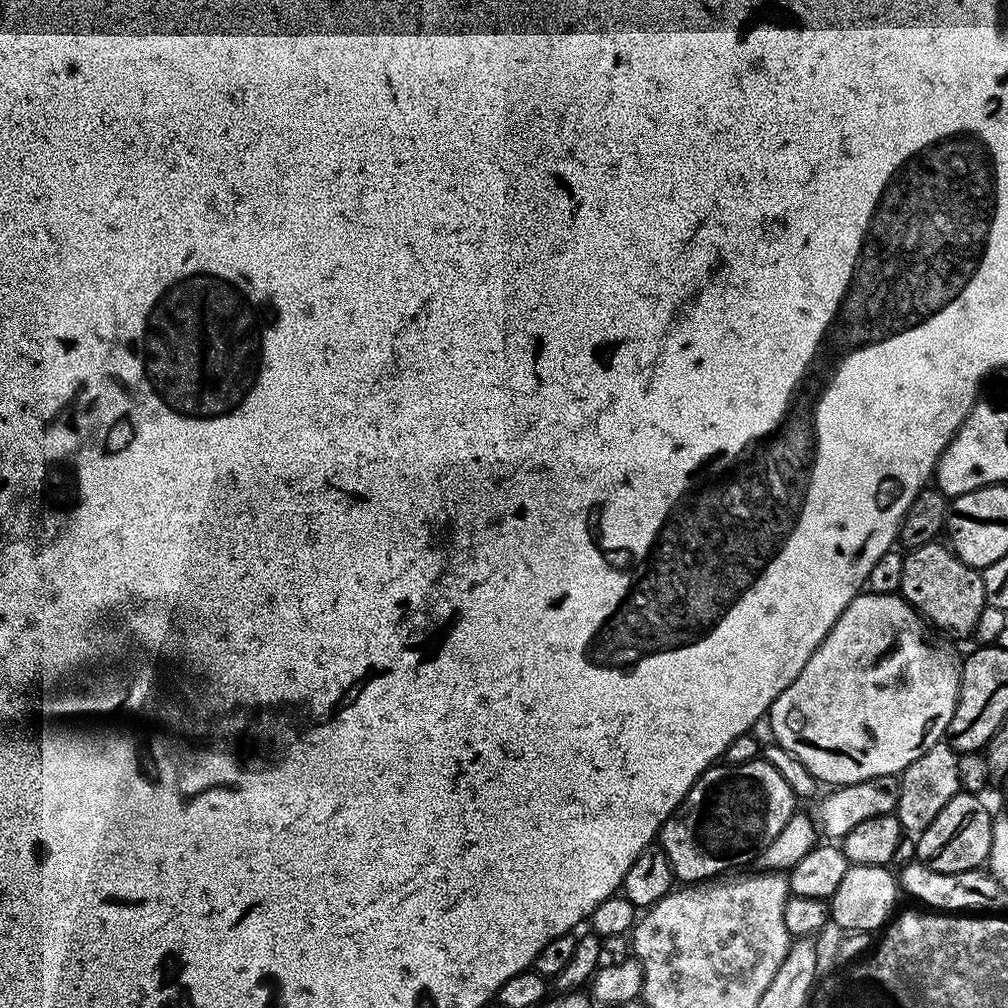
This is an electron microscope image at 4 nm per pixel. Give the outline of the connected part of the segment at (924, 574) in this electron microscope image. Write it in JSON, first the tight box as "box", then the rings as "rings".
{"box":[899,543,986,637],"rings":[[[940,543],[918,546],[905,555],[899,595],[907,600],[925,621],[933,620],[942,631],[971,637],[986,605],[986,590],[982,586],[980,572],[962,562],[947,543]]]}

